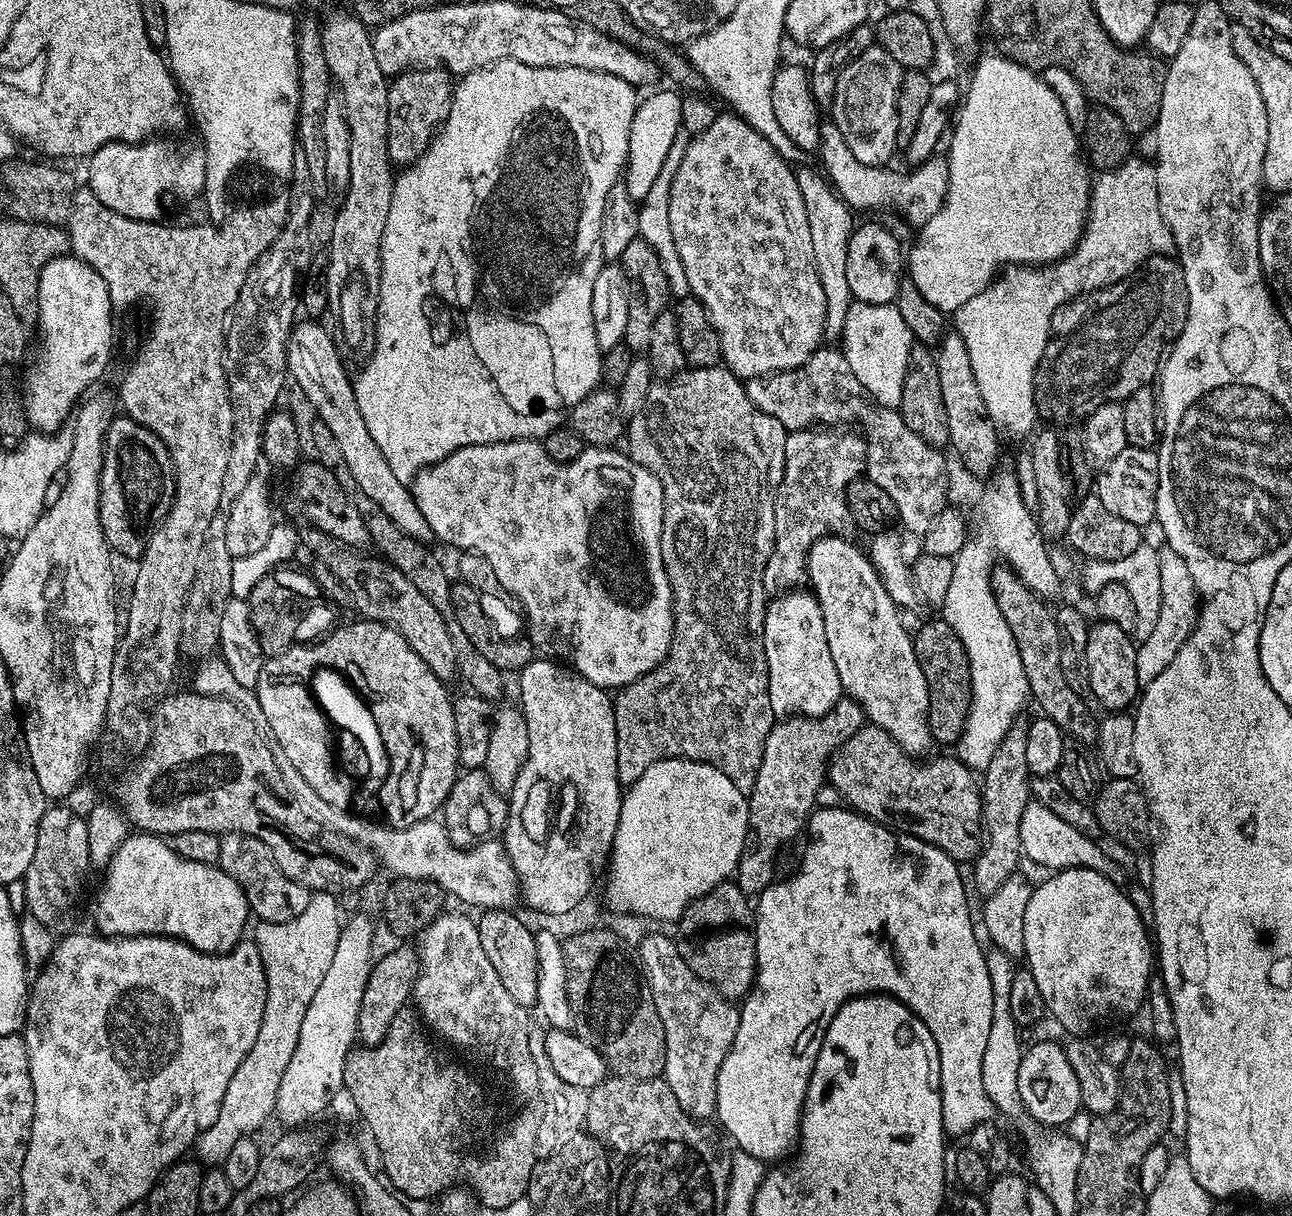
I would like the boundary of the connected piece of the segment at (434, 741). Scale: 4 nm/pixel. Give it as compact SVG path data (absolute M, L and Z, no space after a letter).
M356 618L353 624L344 624L329 631L323 638L315 642L301 642L287 648L276 656L268 656L261 666L255 686L258 706L262 706L262 714L268 723L267 731L272 732L271 739L276 739L275 747L286 758L290 758L290 766L310 782L314 794L318 798L330 802L335 808L343 812L350 812L358 816L379 818L389 828L409 828L417 820L426 820L435 817L444 807L444 799L450 794L460 768L458 758L458 734L454 734L453 697L448 696L449 689L432 673L430 666L418 658L418 654L406 642L406 638L391 624L384 624L380 620L366 620Z

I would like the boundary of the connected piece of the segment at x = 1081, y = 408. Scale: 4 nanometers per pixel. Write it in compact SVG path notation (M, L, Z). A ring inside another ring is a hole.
M1168 254L1151 256L1143 270L1109 288L1097 288L1068 301L1052 319L1052 334L1036 370L1037 409L1048 416L1083 418L1094 414L1098 406L1122 402L1134 394L1134 390L1149 387L1157 379L1162 357L1180 335L1187 317L1186 278L1180 269L1179 259Z

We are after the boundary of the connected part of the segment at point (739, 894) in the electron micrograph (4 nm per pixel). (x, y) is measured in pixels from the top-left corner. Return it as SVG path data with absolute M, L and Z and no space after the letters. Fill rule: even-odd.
M724 881L692 902L677 920L676 927L676 948L699 977L733 1002L747 996L756 978L755 911L749 897L733 881Z

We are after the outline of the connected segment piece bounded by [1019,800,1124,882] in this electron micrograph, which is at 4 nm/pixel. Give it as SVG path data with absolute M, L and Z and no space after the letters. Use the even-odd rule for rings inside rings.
M1029 801L1026 810L1023 811L1022 822L1019 823L1019 838L1021 853L1034 863L1048 868L1049 871L1074 868L1092 869L1117 882L1121 881L1124 876L1124 872L1104 852L1099 841L1074 829L1074 826L1063 821L1058 814L1051 813L1049 808L1038 801Z

